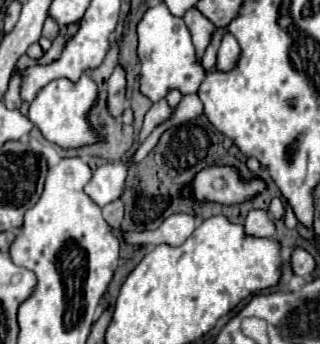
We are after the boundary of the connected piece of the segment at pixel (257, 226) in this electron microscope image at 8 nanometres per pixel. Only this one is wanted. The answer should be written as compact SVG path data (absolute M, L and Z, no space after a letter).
M250 209L244 221L244 227L246 227L246 233L254 237L272 237L276 233L274 221L264 209Z

